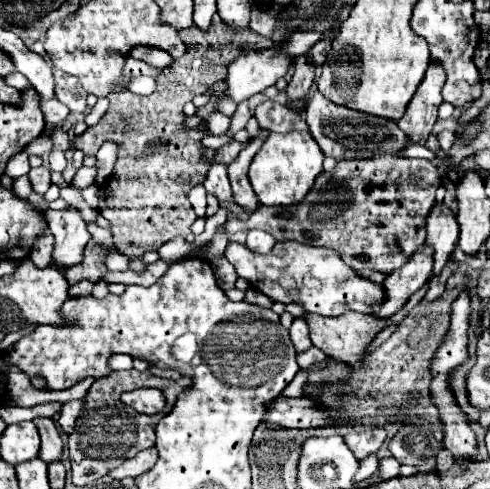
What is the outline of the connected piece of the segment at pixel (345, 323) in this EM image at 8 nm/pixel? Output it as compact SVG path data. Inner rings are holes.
M425 283L423 287L414 293L408 300L407 304L398 311L398 315L392 315L390 319L374 319L374 315L362 315L356 311L348 311L346 315L340 317L322 317L322 315L310 315L306 319L308 327L310 327L310 339L312 345L322 349L328 357L340 359L344 363L350 363L350 367L362 367L364 359L366 359L366 349L370 347L370 343L376 339L376 335L386 329L388 325L400 325L400 321L408 315L408 311L418 305L429 289L429 283Z

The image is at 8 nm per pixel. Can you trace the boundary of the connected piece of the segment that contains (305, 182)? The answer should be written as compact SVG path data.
M290 131L288 135L270 133L250 165L250 183L256 197L262 205L288 207L300 203L322 173L322 159L324 155L308 131Z

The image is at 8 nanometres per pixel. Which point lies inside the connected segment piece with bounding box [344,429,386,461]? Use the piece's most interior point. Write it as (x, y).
(363, 445)

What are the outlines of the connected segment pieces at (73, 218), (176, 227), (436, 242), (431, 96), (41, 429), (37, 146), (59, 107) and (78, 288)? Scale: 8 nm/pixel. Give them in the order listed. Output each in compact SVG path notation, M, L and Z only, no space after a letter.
M74 207L64 211L46 211L46 221L56 239L50 267L64 271L66 267L76 267L78 263L82 263L90 233L80 217L80 211L76 211Z
M224 47L220 51L212 49L212 51L186 51L186 55L182 59L176 59L166 71L164 75L160 75L158 81L158 89L156 93L148 95L148 97L124 97L120 93L110 93L110 109L106 111L106 115L100 119L98 125L88 127L80 137L74 139L74 149L80 149L84 155L96 155L96 151L100 149L102 143L110 141L118 145L118 159L116 165L112 169L110 181L116 179L120 181L120 197L112 199L110 191L106 191L104 187L104 205L114 207L114 209L160 209L162 215L148 215L148 217L138 217L134 223L138 225L138 229L134 229L134 245L116 245L114 249L122 255L126 255L128 259L136 259L142 257L146 251L154 251L160 249L166 241L174 239L174 237L186 237L190 233L190 225L196 221L196 213L186 197L188 187L192 185L200 185L206 179L206 171L208 167L212 167L214 163L222 163L222 165L230 165L236 157L238 151L242 151L242 147L246 147L246 143L230 143L226 147L220 147L214 153L212 161L204 161L202 159L202 139L206 137L204 127L196 129L188 129L184 125L184 103L192 101L196 95L202 95L206 91L212 89L214 83L224 81L228 75L228 65L234 61L234 57L238 57L244 51L232 51L230 47Z
M434 205L426 217L428 237L426 243L434 247L434 273L438 275L448 263L456 241L458 241L458 221L446 205Z
M430 63L424 81L420 83L416 95L412 97L404 117L398 121L398 127L406 131L412 143L424 145L432 133L432 127L438 119L438 107L442 103L440 89L444 85L444 71L438 63Z
M38 417L38 419L34 419L34 423L36 423L38 433L40 433L40 439L42 439L40 459L42 459L42 461L46 461L46 463L60 461L64 443L62 443L60 433L58 433L56 425L52 423L52 419L48 419L48 417Z
M42 133L36 141L32 141L30 145L26 145L26 153L28 155L40 155L40 157L44 157L46 153L52 151L52 147L52 139L46 133Z
M38 92L36 93L39 97L40 109L42 109L42 113L44 113L44 119L46 119L46 123L60 125L60 123L62 123L62 121L68 117L70 109L68 109L66 105L58 103L56 99L45 99Z
M82 280L69 289L69 295L71 297L85 297L92 294L94 283L88 280Z

